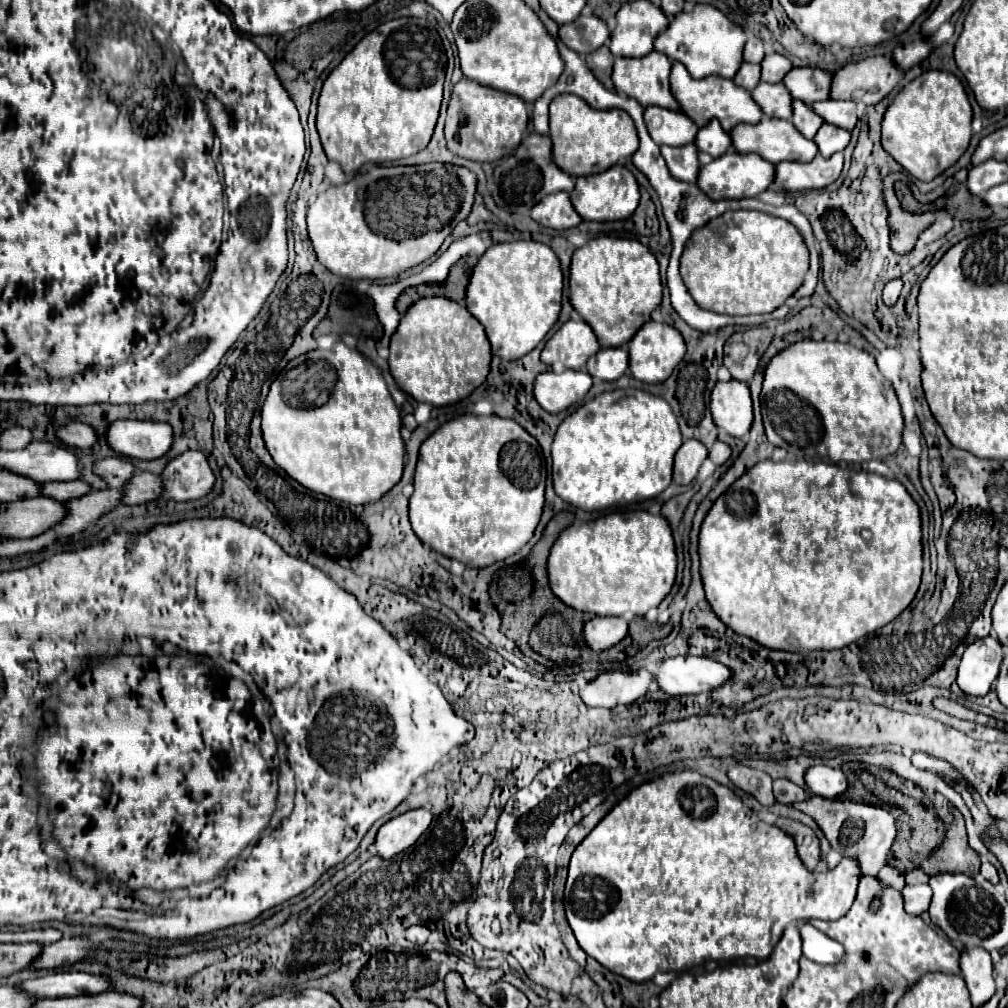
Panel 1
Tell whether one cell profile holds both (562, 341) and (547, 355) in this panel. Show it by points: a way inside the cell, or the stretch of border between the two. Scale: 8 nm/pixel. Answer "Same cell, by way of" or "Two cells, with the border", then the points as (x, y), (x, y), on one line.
Same cell, by way of (554, 351)

